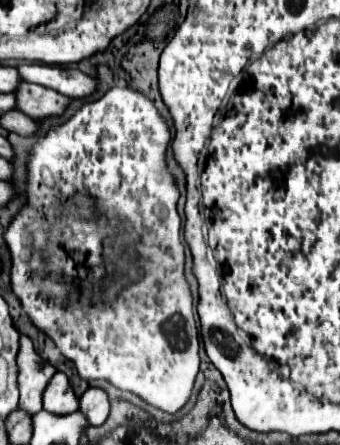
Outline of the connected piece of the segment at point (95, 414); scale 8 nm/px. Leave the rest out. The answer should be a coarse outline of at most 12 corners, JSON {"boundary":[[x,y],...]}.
{"boundary":[[88,388],[78,410],[90,426],[102,426],[110,412],[106,392]]}

